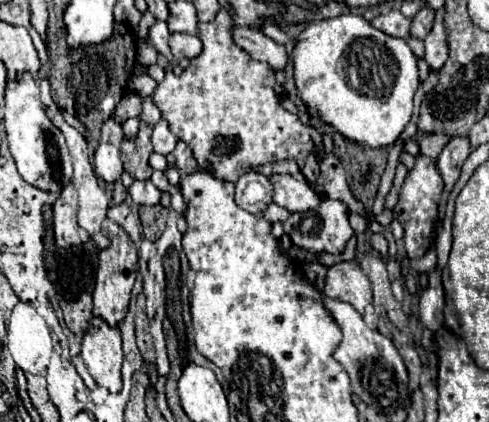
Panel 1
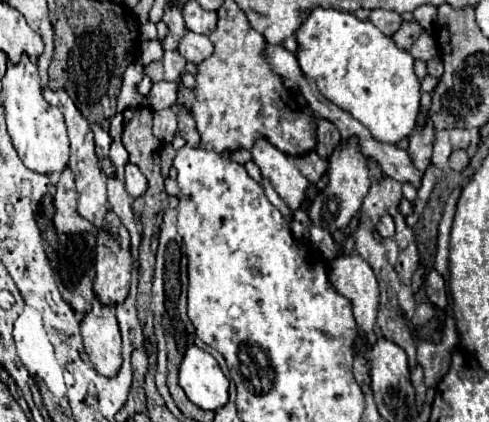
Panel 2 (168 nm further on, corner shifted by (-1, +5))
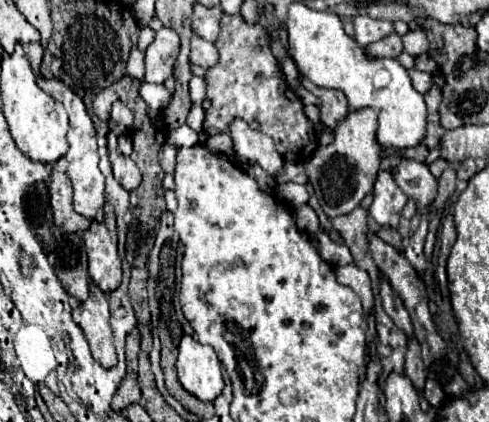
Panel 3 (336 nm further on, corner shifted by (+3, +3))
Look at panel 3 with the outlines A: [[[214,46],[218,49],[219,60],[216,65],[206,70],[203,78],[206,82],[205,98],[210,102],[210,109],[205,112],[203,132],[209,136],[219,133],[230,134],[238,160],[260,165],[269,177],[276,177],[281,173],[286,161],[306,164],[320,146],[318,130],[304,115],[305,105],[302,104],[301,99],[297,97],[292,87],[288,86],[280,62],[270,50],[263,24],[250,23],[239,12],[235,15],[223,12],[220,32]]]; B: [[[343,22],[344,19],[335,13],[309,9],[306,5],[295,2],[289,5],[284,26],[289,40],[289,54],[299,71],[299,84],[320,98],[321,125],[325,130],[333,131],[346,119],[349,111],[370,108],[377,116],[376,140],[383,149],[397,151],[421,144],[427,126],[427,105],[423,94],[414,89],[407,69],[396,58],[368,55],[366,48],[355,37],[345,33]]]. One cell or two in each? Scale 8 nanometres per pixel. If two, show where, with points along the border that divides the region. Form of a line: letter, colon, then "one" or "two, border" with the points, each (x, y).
A: two, border (229, 133), (229, 125), (236, 118), (244, 120), (271, 138), (284, 162)
B: two, border (299, 74), (301, 73), (313, 84), (320, 87), (338, 90), (345, 97), (349, 110)

